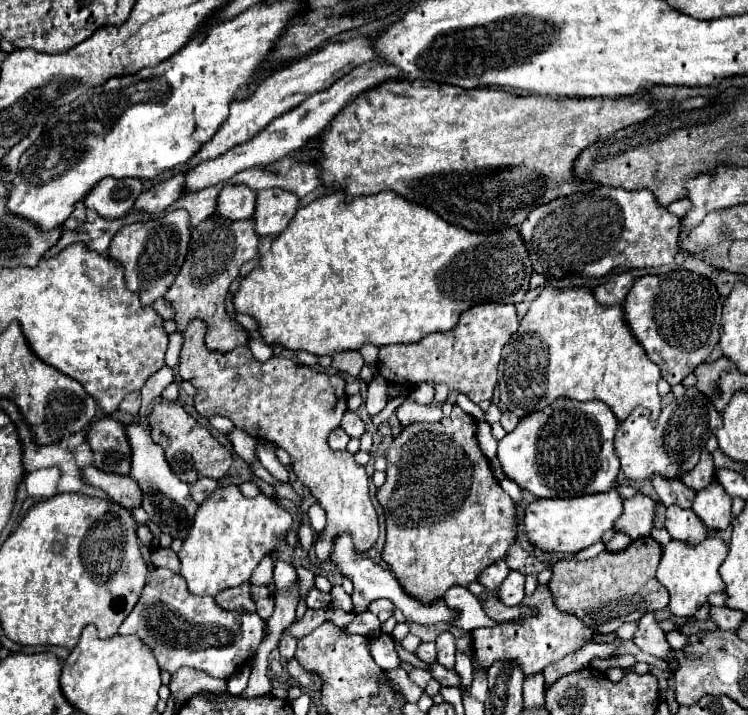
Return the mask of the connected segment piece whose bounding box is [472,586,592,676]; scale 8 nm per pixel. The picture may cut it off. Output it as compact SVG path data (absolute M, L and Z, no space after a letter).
M538 586L536 592L524 598L524 604L534 606L538 610L536 616L518 618L510 622L502 622L494 628L476 628L472 630L474 640L474 660L478 670L488 670L498 660L512 660L518 664L524 676L532 676L542 672L548 664L562 660L566 654L572 654L584 642L592 638L592 630L584 626L576 616L560 612L554 602L552 594L546 586Z

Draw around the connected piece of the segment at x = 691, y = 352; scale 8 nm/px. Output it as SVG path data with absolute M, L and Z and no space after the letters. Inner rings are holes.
M674 270L668 274L660 274L660 276L642 276L634 282L630 292L626 294L622 308L624 308L624 320L630 328L630 332L634 334L634 338L638 338L638 342L646 350L648 358L660 366L662 378L670 386L680 384L698 364L702 364L708 358L708 354L718 344L722 300L720 300L716 286L710 280L706 280L694 272Z

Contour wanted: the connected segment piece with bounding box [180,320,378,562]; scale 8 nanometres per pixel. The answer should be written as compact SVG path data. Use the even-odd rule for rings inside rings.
M190 320L182 334L180 376L198 388L194 396L196 412L204 418L214 414L226 416L252 438L284 448L290 454L296 478L310 488L316 502L326 510L326 526L314 542L316 556L328 562L336 536L342 532L352 534L358 552L370 550L378 538L378 516L368 494L366 470L354 462L348 450L332 450L326 442L328 434L340 426L346 412L344 378L338 374L314 372L284 356L256 362L254 358L244 358L240 348L226 354L210 352L204 346L206 324L202 320Z

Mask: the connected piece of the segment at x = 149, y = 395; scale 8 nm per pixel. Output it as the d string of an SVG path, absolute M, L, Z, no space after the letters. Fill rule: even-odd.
M168 366L160 368L156 374L152 374L152 376L146 380L146 384L142 386L142 403L139 410L139 419L141 422L148 416L147 409L148 406L150 406L150 402L152 402L154 398L158 398L160 392L162 392L170 382L174 382L174 376L172 376L172 368L168 368Z

